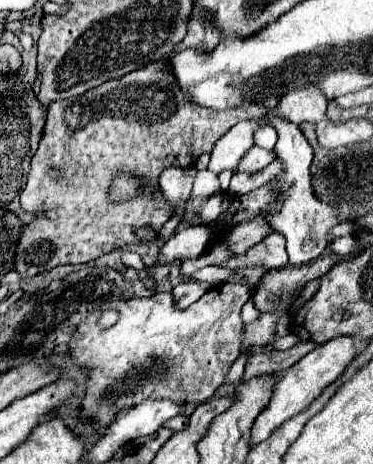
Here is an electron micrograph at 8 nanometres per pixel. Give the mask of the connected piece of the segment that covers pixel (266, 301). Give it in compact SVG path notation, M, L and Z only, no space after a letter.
M321 256L317 258L315 262L311 264L305 264L305 266L287 266L287 268L281 268L281 270L275 270L275 272L267 272L257 288L255 288L255 296L253 296L253 302L255 302L255 308L265 314L265 312L273 312L277 314L277 330L275 330L275 340L281 338L281 336L287 336L289 334L289 322L291 322L291 316L289 316L289 308L291 304L299 298L301 290L303 290L303 282L307 282L307 278L317 278L317 276L323 276L325 272L331 270L333 264L337 264L339 260L343 260L343 256Z

